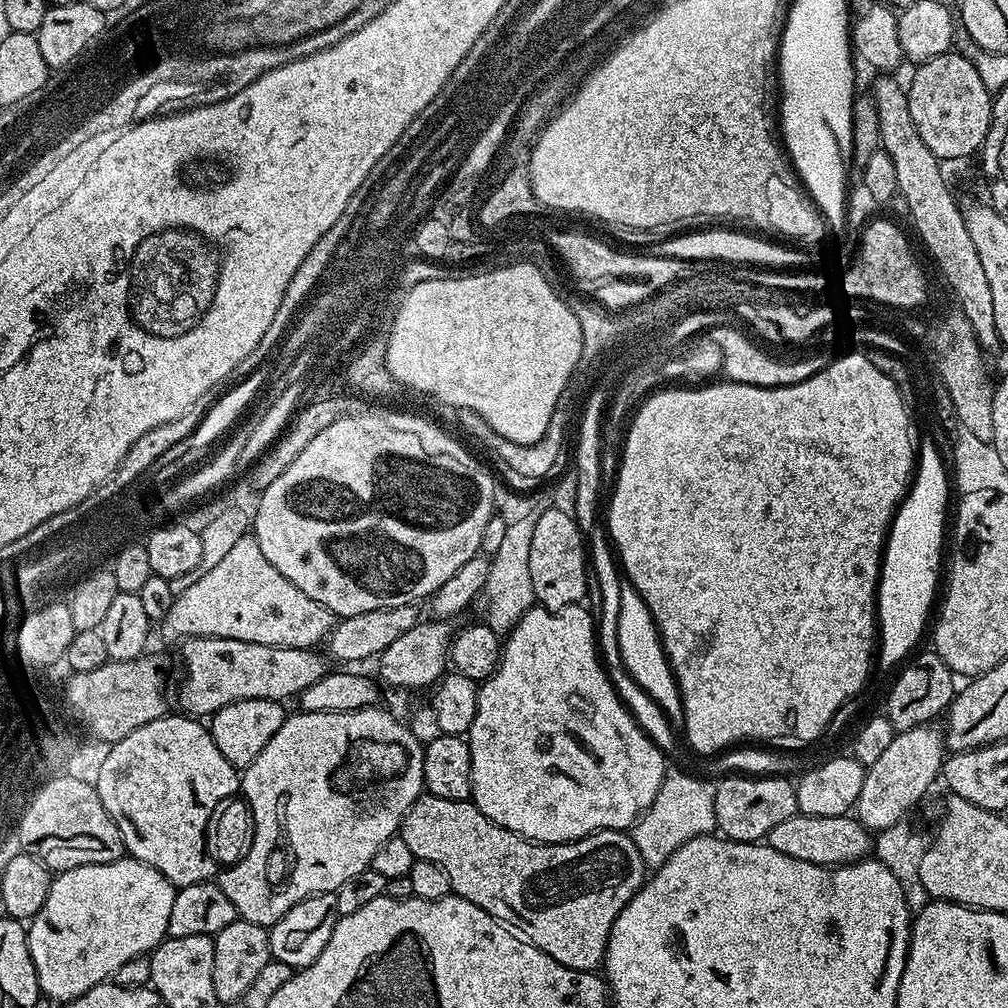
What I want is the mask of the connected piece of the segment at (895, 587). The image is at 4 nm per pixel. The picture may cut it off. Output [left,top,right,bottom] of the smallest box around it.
[877,440,950,668]

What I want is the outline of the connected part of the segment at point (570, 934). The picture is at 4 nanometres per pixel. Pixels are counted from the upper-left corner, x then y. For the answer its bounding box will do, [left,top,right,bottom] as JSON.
[398,794,646,972]

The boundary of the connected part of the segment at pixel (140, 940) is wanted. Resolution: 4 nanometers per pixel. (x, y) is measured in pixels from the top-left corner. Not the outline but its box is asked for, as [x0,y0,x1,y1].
[26,858,177,1002]

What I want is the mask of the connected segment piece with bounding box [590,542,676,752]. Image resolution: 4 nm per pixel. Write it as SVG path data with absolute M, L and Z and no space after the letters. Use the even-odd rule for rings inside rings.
M609 543L601 546L600 550L591 551L590 568L594 577L594 584L598 586L600 594L600 616L598 612L597 643L602 655L603 663L608 669L612 684L616 688L621 700L628 707L628 711L634 716L636 723L655 742L663 752L670 752L674 746L676 734L672 731L670 722L659 705L643 691L641 686L622 667L621 656L618 648L618 615L620 609L621 592L623 588L622 576L614 557L613 549Z

